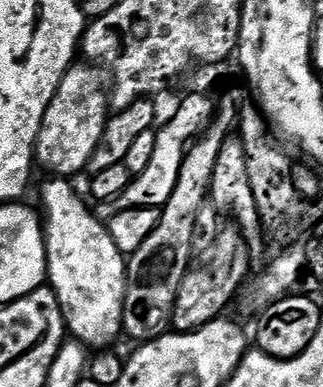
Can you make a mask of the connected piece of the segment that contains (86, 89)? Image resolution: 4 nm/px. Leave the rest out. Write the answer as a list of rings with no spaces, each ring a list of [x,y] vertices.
[[[82,63],[72,65],[66,72],[57,95],[45,112],[35,143],[38,165],[59,178],[73,178],[75,174],[86,171],[111,114],[106,69],[100,65]]]

